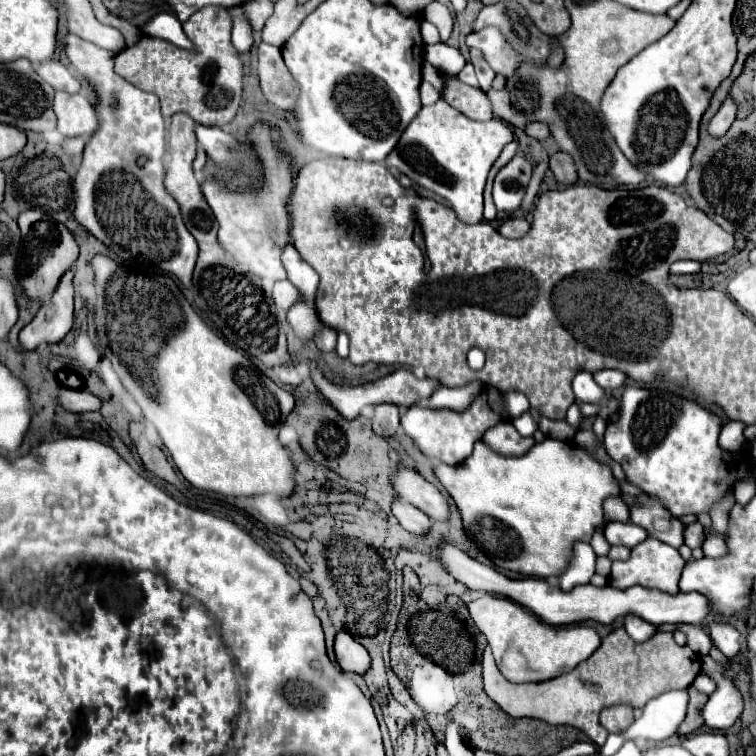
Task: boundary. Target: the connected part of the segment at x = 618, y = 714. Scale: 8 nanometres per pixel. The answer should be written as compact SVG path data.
M615 705L601 711L601 725L609 733L621 733L633 723L633 709L629 705Z

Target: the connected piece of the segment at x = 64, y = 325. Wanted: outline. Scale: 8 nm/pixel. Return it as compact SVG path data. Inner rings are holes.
M67 271L55 293L45 301L35 319L23 327L19 341L25 349L33 351L39 343L59 343L73 327L73 271Z

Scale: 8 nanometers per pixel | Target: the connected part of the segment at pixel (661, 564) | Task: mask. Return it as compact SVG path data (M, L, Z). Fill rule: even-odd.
M647 537L643 543L635 545L631 549L631 557L627 561L615 561L611 575L609 575L609 585L617 589L627 589L633 585L643 585L649 589L659 589L665 593L677 593L679 591L679 577L685 567L685 559L679 555L679 551L655 537Z

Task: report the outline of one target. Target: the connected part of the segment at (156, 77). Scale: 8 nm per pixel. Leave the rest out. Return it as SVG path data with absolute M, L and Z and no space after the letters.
M211 5L183 23L185 35L195 45L193 51L179 49L163 39L141 35L133 47L125 47L115 55L115 73L135 87L155 93L161 99L165 117L183 111L191 115L195 123L223 127L233 121L243 95L243 63L239 51L231 45L231 27L233 21L227 9Z

